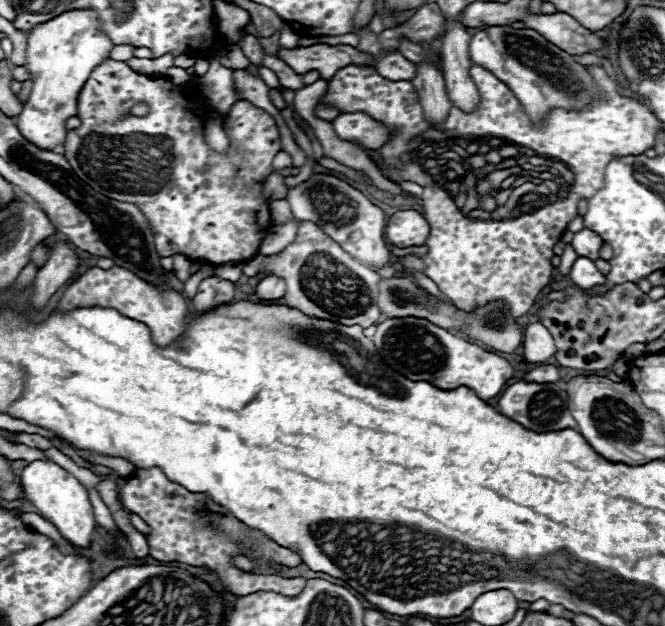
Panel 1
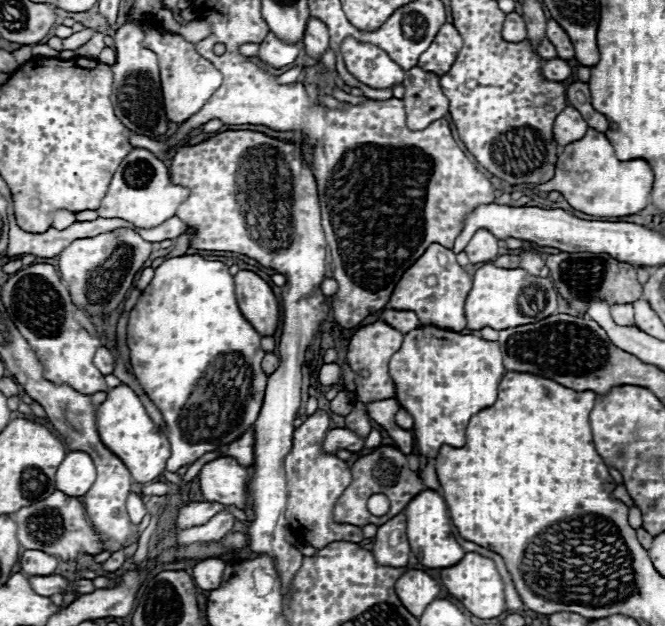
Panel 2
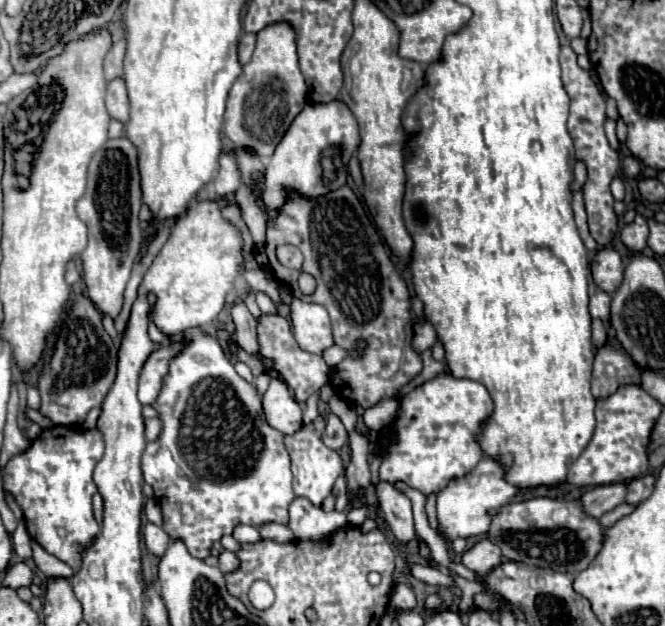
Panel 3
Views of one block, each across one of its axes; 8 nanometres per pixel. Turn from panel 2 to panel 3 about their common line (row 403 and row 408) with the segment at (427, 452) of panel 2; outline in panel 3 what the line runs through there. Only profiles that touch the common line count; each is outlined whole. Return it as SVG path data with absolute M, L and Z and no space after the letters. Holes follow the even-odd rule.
M442 372L432 380L422 382L400 398L400 408L390 434L380 434L376 438L382 454L378 478L388 484L404 482L426 496L438 494L450 480L472 472L484 456L476 438L492 412L494 402L480 382L460 380L450 372Z

